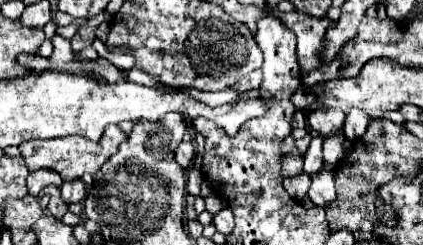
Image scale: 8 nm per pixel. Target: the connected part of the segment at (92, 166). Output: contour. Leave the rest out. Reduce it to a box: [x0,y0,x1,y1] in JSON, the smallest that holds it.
[20,125,126,181]

